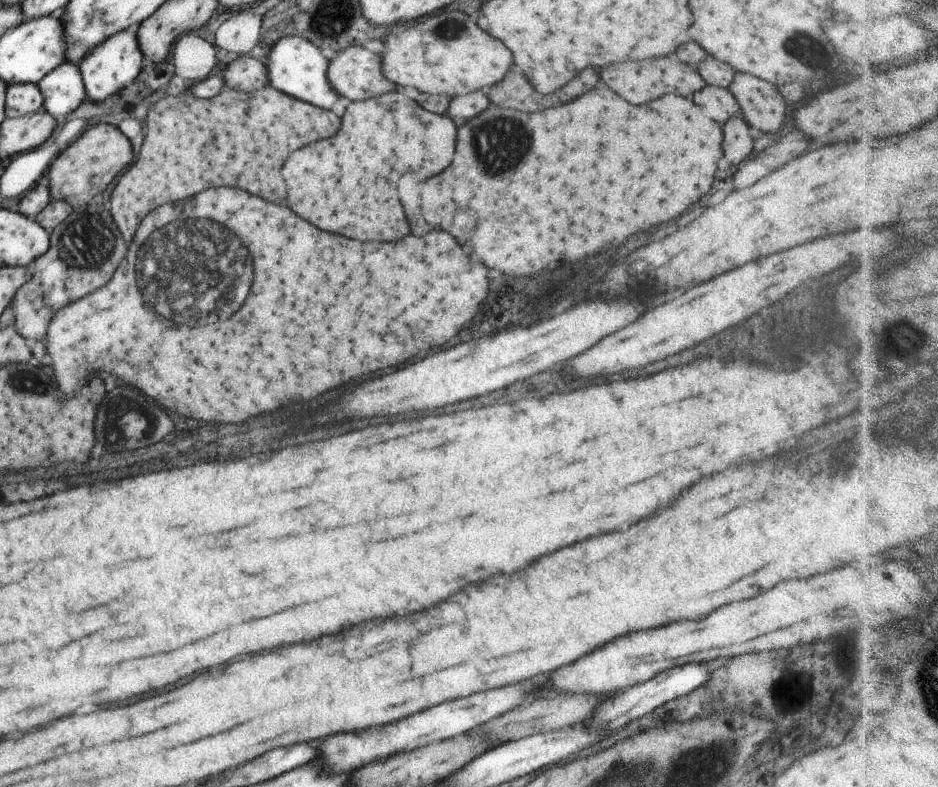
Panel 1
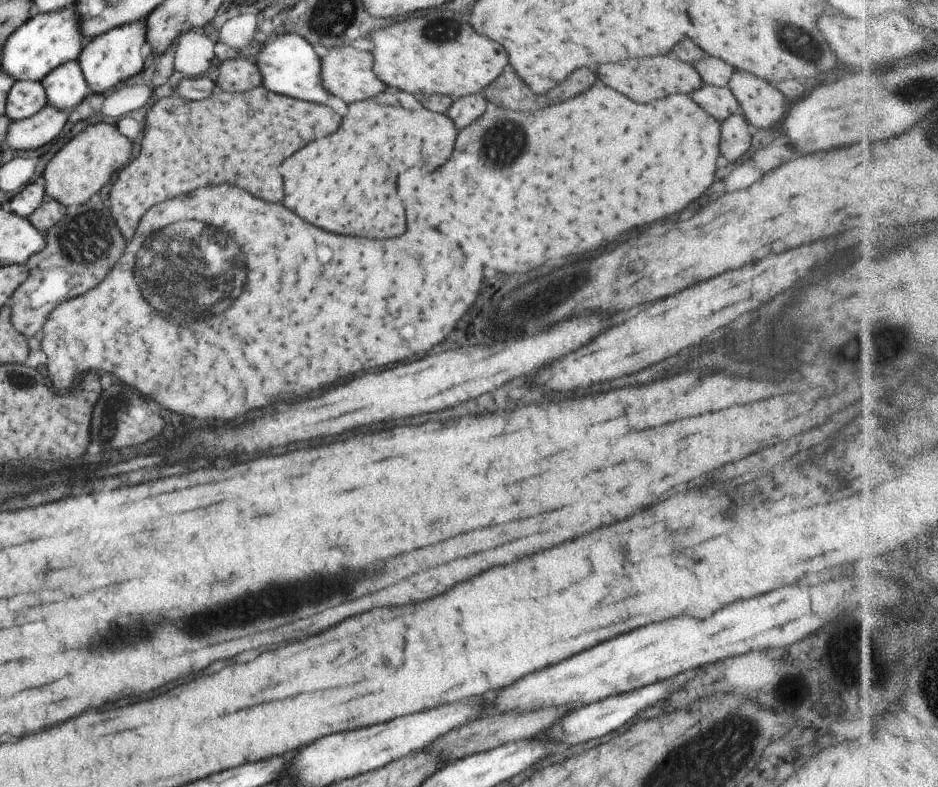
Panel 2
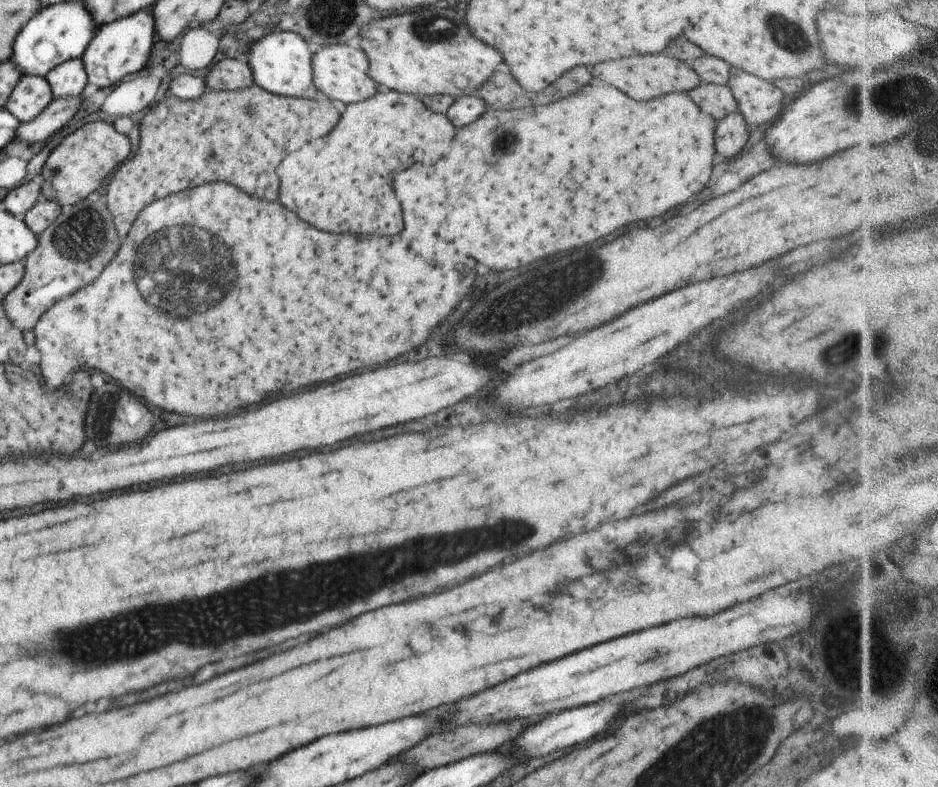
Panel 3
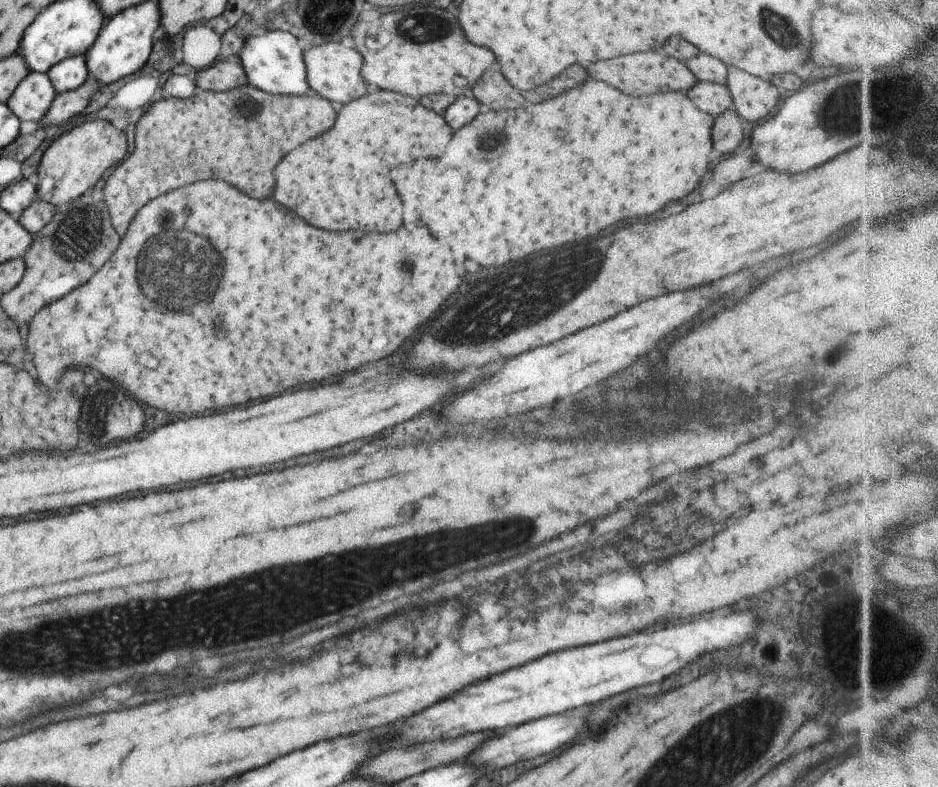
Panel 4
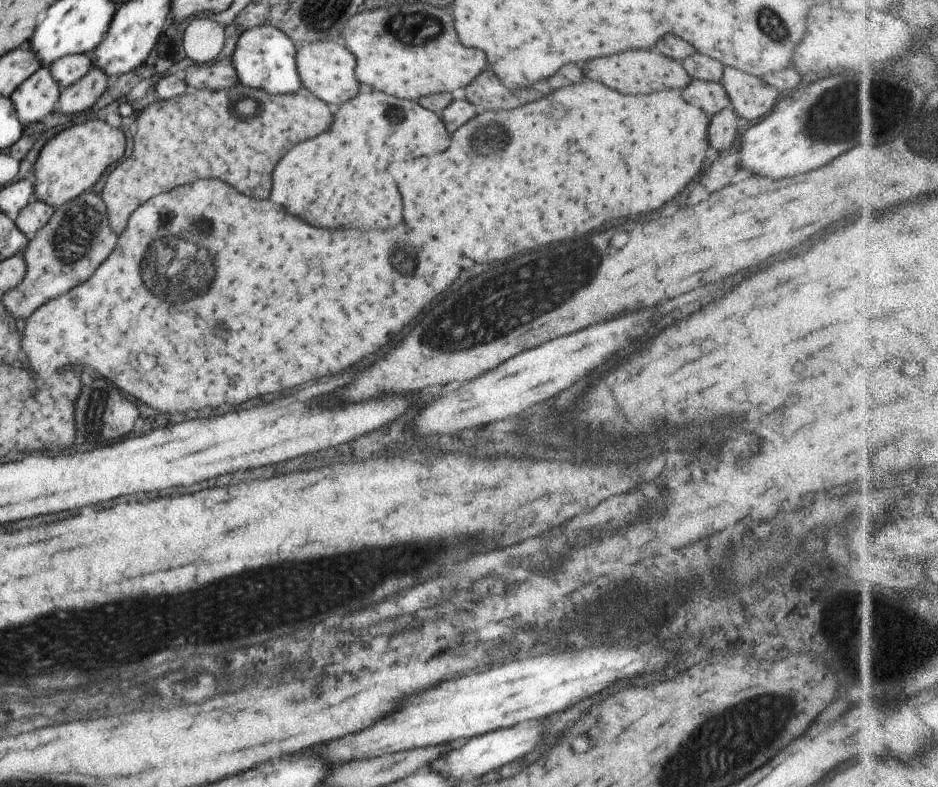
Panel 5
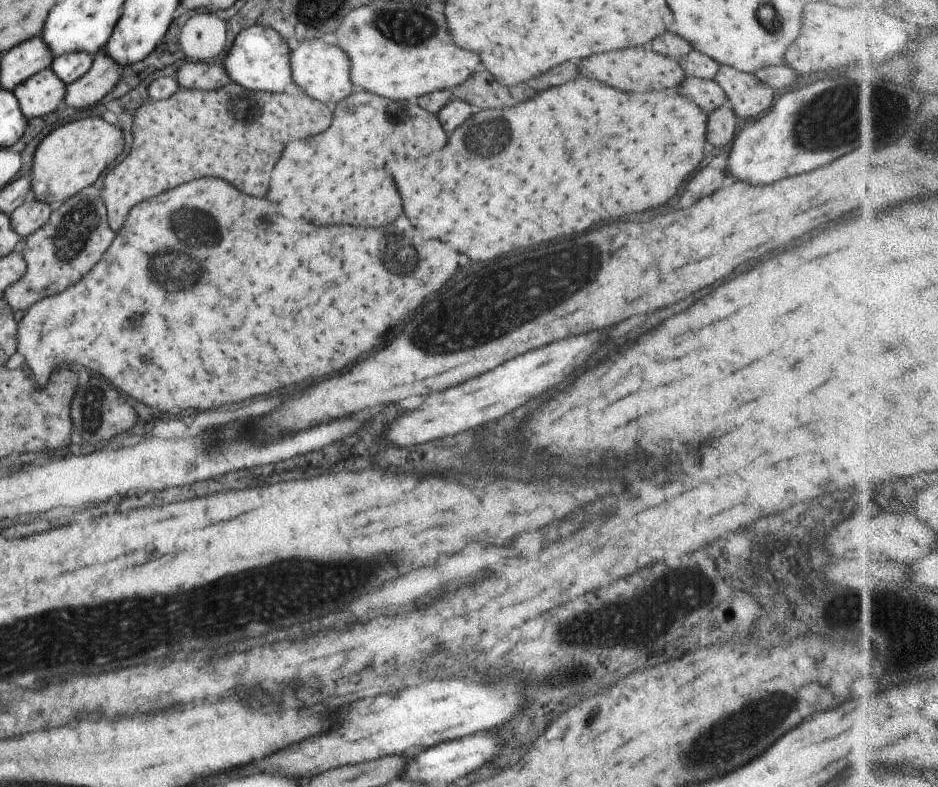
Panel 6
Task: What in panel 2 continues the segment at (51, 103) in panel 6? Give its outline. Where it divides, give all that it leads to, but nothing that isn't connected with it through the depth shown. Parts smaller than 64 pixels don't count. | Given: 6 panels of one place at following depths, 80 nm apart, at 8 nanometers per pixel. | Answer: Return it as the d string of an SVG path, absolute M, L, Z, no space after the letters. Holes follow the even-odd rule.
M16 81L10 89L5 104L5 115L13 121L34 116L47 104L47 94L41 81Z

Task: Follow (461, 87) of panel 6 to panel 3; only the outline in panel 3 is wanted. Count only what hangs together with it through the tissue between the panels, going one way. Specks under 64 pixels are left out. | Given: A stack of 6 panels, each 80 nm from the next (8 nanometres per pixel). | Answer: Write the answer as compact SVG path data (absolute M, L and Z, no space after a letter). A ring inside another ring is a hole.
M494 72L476 91L487 108L493 109L522 108L528 104L528 98L530 98L528 92L524 92L508 72L500 72L498 80Z

